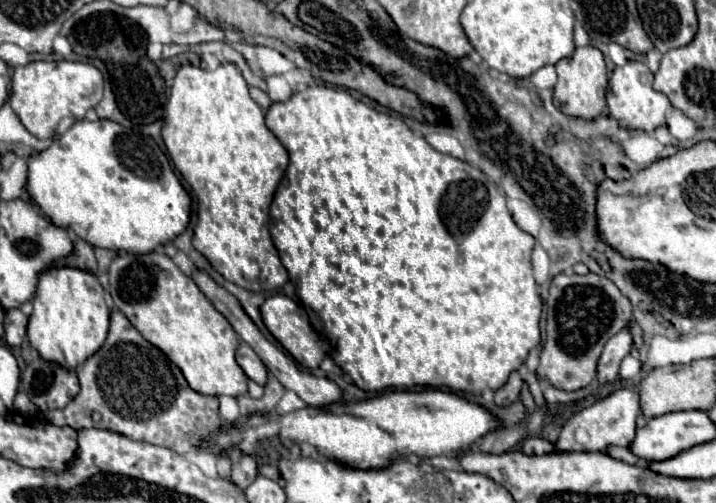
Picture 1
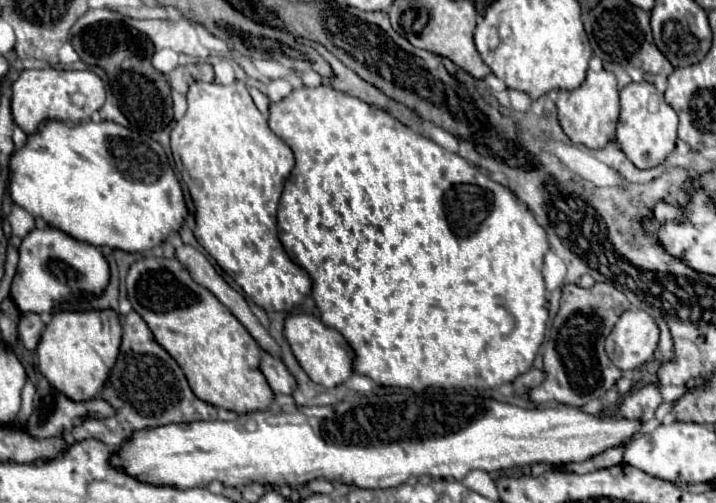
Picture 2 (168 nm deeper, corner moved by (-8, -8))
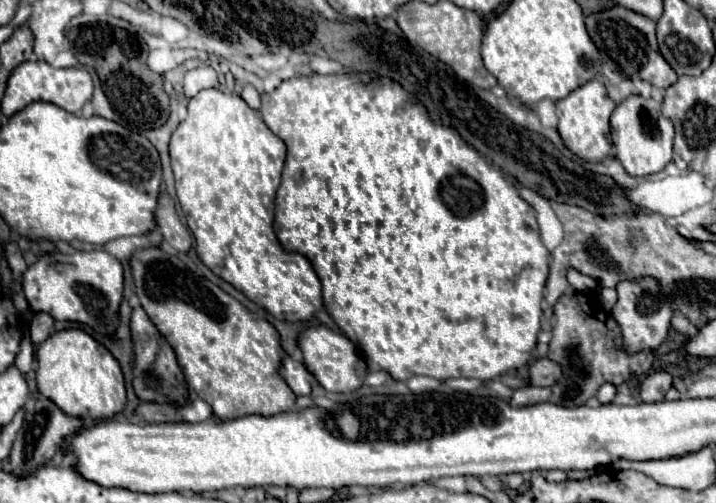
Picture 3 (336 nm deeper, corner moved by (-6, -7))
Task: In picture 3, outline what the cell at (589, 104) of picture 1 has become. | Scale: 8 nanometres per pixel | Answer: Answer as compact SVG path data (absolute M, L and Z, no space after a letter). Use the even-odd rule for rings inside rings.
M599 79L585 83L583 87L569 93L565 99L557 101L557 117L559 117L557 131L559 131L565 147L589 163L603 161L611 153L609 117L611 117L613 109L615 109L615 103L607 97L607 89Z

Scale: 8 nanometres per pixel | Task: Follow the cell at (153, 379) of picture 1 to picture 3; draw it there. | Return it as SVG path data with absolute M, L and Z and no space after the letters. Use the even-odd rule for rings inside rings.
M137 307L131 315L131 333L135 339L135 369L133 369L133 389L139 399L153 403L183 403L187 399L187 391L183 387L183 373L175 359L173 347L167 339L157 331L149 315L143 307Z

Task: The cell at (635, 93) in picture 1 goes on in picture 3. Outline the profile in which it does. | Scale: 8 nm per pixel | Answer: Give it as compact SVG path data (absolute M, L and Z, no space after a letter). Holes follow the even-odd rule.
M631 95L615 107L611 115L611 141L615 159L619 159L625 171L635 177L659 173L673 159L673 123L663 117L661 103L641 95Z

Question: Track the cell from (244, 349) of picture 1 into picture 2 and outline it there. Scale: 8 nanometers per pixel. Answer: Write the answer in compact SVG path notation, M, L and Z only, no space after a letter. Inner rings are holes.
M263 352L259 370L263 372L267 384L271 386L271 390L273 390L275 394L291 394L291 392L293 392L295 380L293 380L293 376L289 374L289 370L285 368L285 364L283 364L281 360L277 360L277 358L273 358L271 354Z

